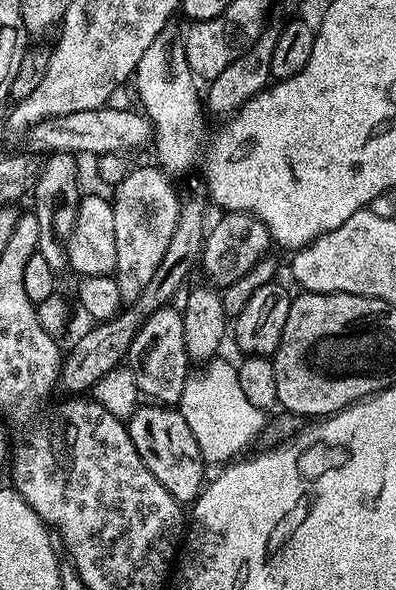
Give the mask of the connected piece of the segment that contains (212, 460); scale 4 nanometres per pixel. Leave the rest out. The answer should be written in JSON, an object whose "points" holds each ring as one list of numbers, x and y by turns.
{"points":[[222,359,205,361,199,367,202,369,199,372,197,369,196,374,186,381,184,394,176,405,184,422,188,422,188,430,192,430,192,438,196,438,196,446,200,446,203,461,210,466,225,465,245,453,245,448,261,434,267,416,263,409,252,406,244,390,240,390,237,367]]}

